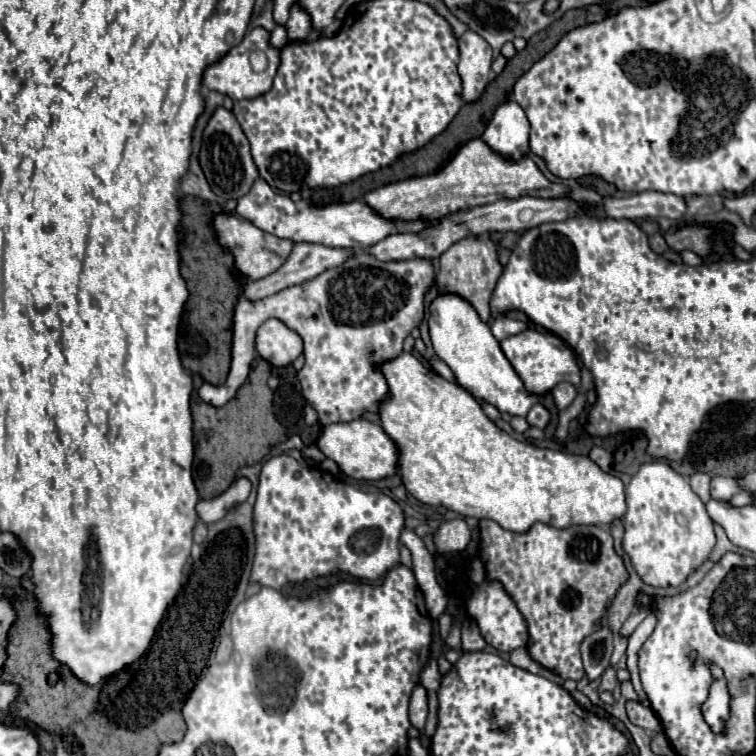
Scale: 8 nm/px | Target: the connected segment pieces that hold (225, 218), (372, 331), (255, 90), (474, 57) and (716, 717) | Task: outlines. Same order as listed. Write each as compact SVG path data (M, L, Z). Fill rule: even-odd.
M233 200L227 204L227 212L221 212L213 218L213 224L215 224L215 232L219 236L219 242L235 254L237 268L241 270L241 274L245 274L245 280L257 280L257 278L263 278L265 274L271 274L273 270L277 270L277 266L281 266L281 262L285 262L285 258L289 256L293 242L277 238L269 232L263 232L255 224L251 224L247 220L239 220L237 216L229 214L229 210L233 210Z
M357 252L347 258L343 264L321 272L319 276L305 280L303 284L289 286L273 296L263 300L247 300L239 298L233 316L233 358L227 382L220 386L204 382L197 394L203 402L211 406L223 406L229 402L241 384L247 380L251 362L255 358L255 334L257 328L267 318L283 320L291 330L297 330L305 342L305 366L299 370L299 384L305 400L313 406L323 426L333 422L351 422L363 418L365 412L379 412L379 404L387 398L389 386L381 372L381 366L403 352L403 342L425 318L425 294L433 286L435 266L431 258L411 258L411 260L395 260L381 262L369 252Z
M253 28L245 34L243 42L239 46L235 46L225 58L221 58L217 64L209 66L205 70L203 76L203 84L211 90L217 90L221 94L227 94L233 100L243 100L243 98L257 98L259 94L265 94L265 90L269 90L269 86L273 84L273 78L277 74L277 62L279 62L279 50L269 46L269 32L263 28ZM267 40L267 46L265 46ZM251 52L263 52L267 56L267 68L263 72L255 72L251 68L249 56Z
M467 30L459 38L459 74L463 80L463 98L467 102L473 102L481 96L489 82L491 72L491 46L485 42L483 36L477 32Z
M711 666L715 682L709 690L709 698L703 704L703 716L709 722L709 726L713 728L713 732L721 732L725 726L725 720L729 716L729 690L725 686L725 680L721 678L721 670L717 670L717 666Z

